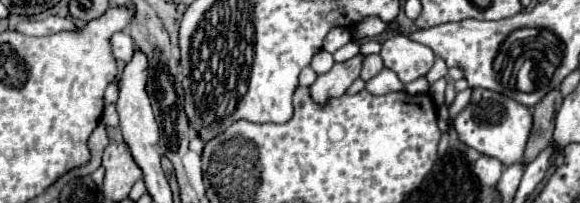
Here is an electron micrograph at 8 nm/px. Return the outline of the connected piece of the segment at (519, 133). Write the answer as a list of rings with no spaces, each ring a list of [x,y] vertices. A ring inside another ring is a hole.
[[[474,89],[468,107],[454,119],[454,127],[460,135],[460,141],[474,147],[482,155],[496,157],[504,165],[510,165],[524,159],[526,141],[532,129],[532,111],[506,95],[488,89]]]

